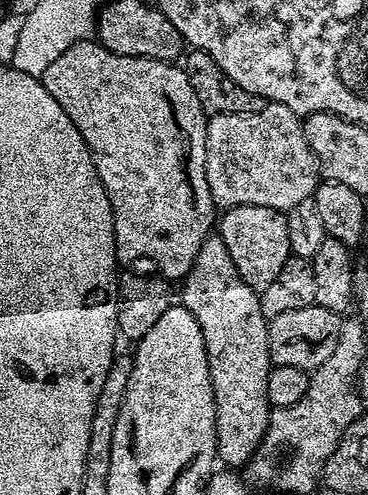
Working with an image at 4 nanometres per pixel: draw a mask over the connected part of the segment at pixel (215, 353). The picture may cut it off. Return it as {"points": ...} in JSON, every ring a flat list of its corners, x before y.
{"points":[[211,236,200,244,192,268,181,279,181,305,196,316,200,332,204,332,204,348,208,352,212,392,216,404,217,461,226,468,245,467,262,442,270,423,272,409,268,400,270,345,268,319,262,315,262,300,236,272,224,240]]}

